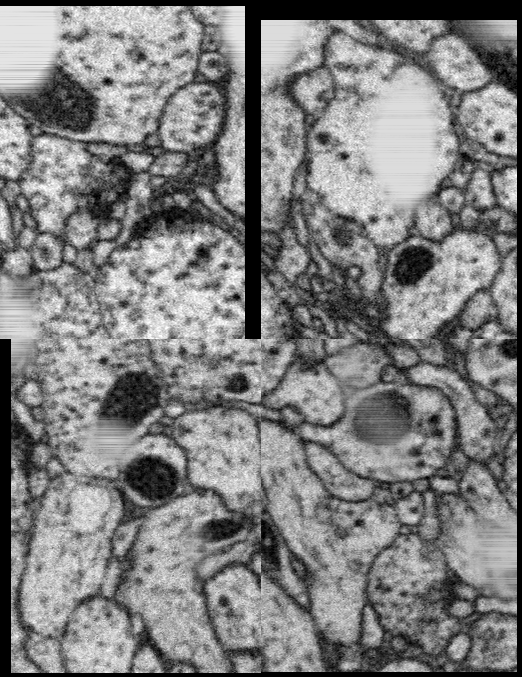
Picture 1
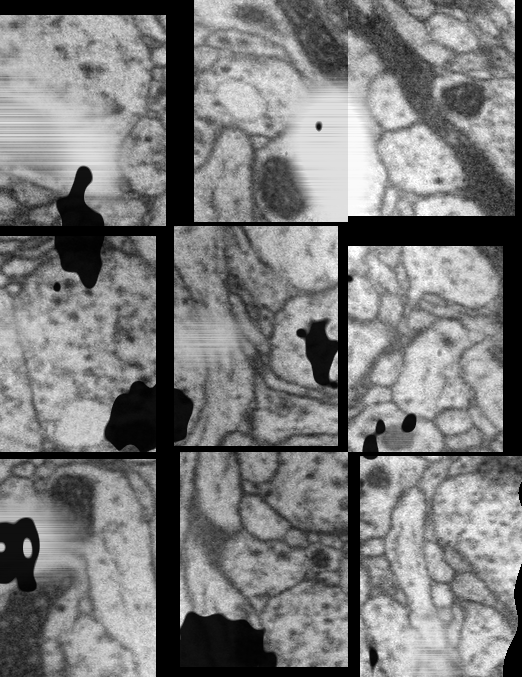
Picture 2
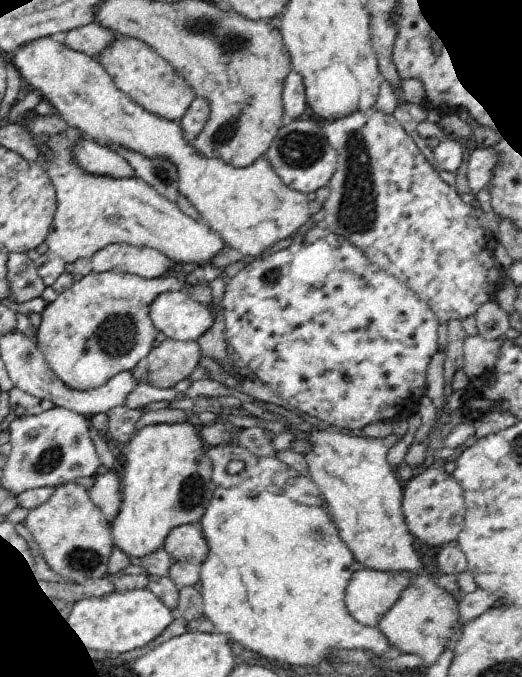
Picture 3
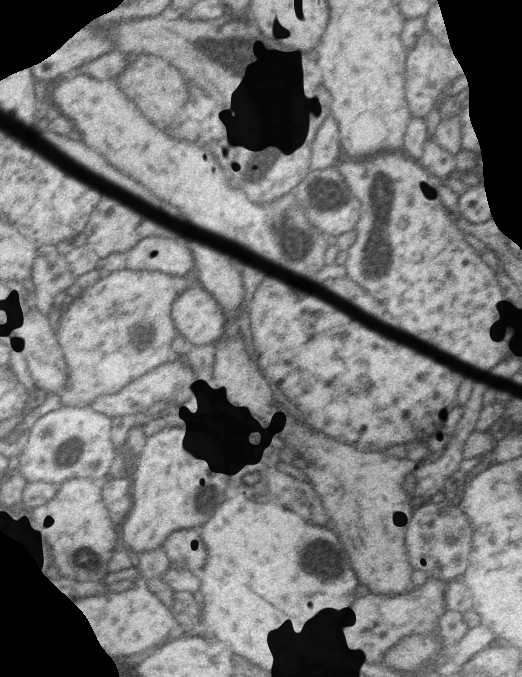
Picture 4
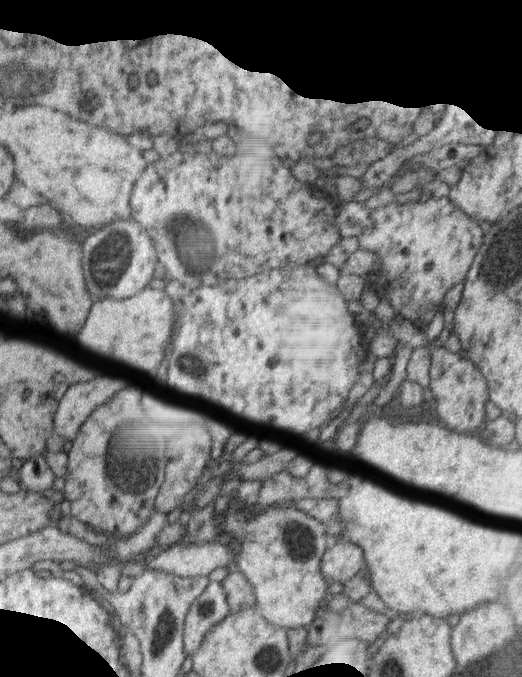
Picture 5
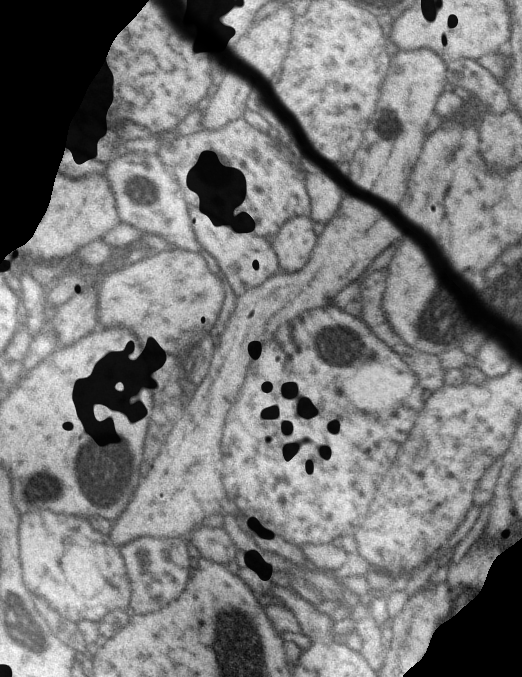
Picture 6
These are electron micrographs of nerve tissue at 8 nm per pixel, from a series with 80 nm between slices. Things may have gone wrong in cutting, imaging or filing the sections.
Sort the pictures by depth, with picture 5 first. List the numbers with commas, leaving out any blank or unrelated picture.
5, 1, 3, 4, 2, 6

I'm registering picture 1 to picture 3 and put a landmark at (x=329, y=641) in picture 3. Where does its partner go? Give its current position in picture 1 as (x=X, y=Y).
(x=358, y=65)

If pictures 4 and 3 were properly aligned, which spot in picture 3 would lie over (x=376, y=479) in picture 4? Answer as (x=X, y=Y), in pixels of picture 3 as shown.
(x=374, y=455)

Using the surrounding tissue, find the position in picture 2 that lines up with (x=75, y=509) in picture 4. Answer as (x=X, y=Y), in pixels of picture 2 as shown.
(x=437, y=389)

